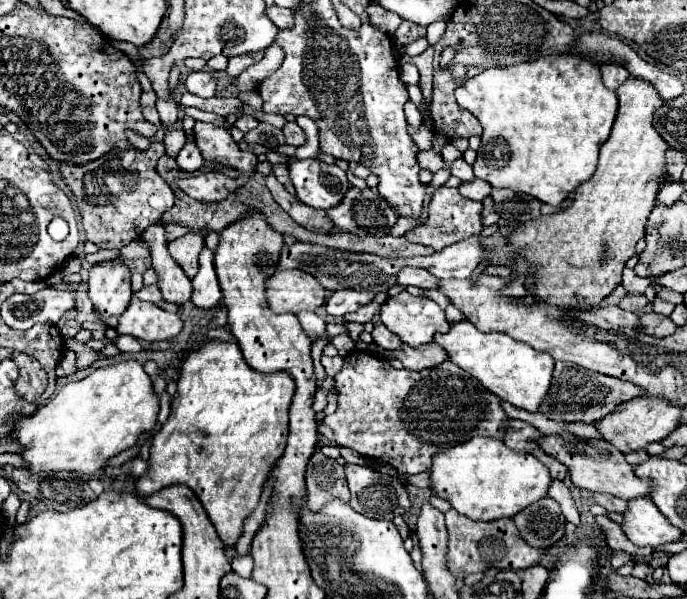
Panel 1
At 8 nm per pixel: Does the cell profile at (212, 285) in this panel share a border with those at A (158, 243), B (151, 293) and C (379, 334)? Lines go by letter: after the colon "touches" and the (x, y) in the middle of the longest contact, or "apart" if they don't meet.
A: touches (192, 290)
B: apart
C: apart

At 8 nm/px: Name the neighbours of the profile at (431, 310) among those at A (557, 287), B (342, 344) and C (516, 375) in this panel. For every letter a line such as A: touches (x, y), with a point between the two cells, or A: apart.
A: apart
B: apart
C: touches (441, 332)

